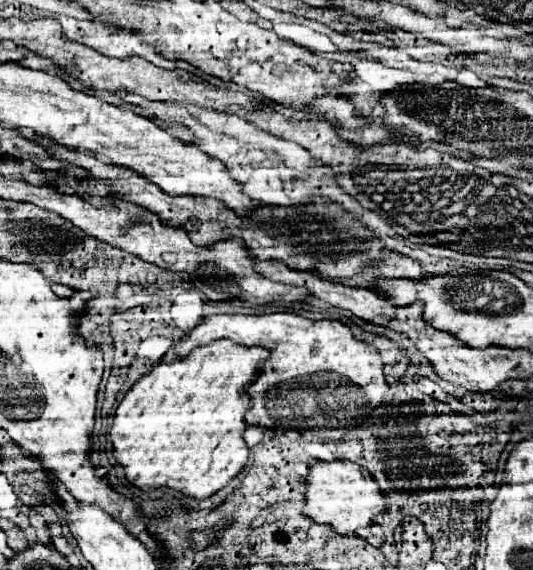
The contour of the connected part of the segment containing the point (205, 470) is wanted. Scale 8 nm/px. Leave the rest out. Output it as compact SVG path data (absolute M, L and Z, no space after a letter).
M219 339L193 349L185 359L155 363L149 373L127 391L111 427L115 459L125 467L129 483L145 491L167 485L195 499L211 497L229 485L229 481L245 469L249 459L249 447L243 439L247 427L245 413L251 403L247 389L259 375L265 359L269 359L269 349L265 347L245 347L229 339Z

